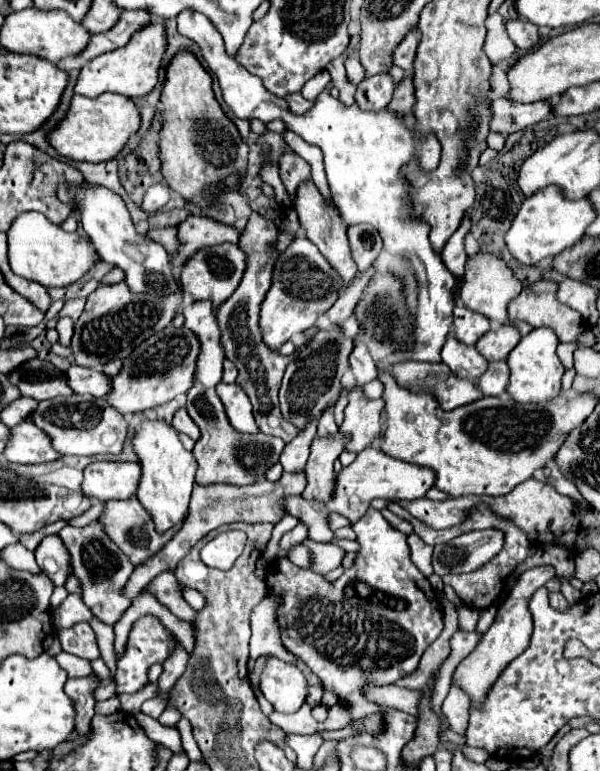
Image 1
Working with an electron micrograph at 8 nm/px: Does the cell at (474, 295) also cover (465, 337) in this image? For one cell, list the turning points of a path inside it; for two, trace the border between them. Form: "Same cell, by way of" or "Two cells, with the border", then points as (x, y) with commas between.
Two cells, with the border (459, 302), (461, 304), (464, 304), (468, 309), (471, 309), (476, 313), (481, 313), (483, 316), (486, 316), (487, 320), (490, 320), (493, 324)

